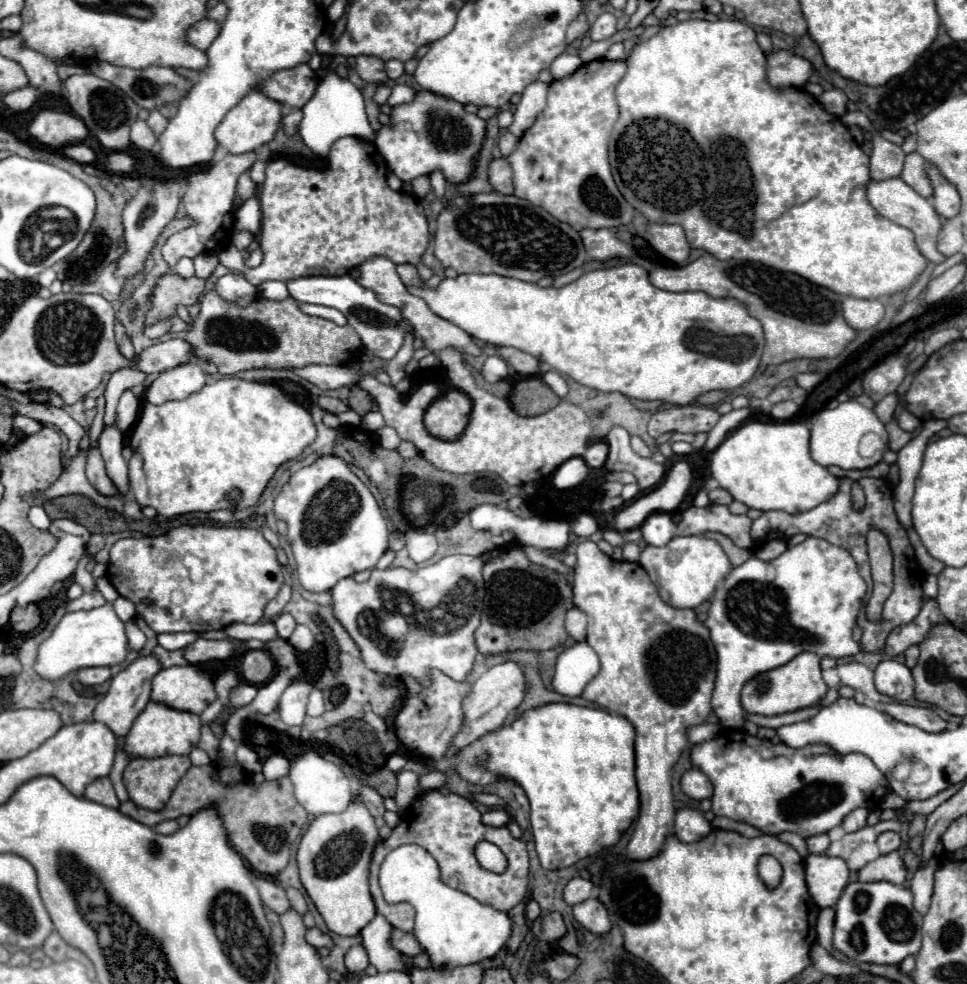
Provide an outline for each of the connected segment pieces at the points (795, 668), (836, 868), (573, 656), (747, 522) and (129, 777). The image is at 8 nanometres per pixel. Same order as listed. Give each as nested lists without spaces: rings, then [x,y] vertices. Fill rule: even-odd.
[[[802,652],[796,658],[792,658],[788,664],[762,672],[752,680],[748,680],[742,688],[740,702],[748,714],[776,716],[776,714],[786,714],[786,712],[794,712],[818,704],[824,698],[826,690],[828,686],[824,684],[820,674],[820,658],[812,652]]]
[[[810,854],[806,858],[806,886],[820,908],[832,908],[848,884],[848,866],[842,858]]]
[[[576,642],[558,656],[554,690],[564,696],[580,696],[586,684],[600,672],[596,652],[586,642]]]
[[[710,504],[706,508],[690,506],[682,512],[676,536],[692,536],[692,534],[706,534],[706,532],[720,532],[728,536],[740,548],[756,548],[756,542],[750,538],[752,520],[748,516],[736,516],[722,504]]]
[[[188,756],[136,758],[124,772],[124,784],[130,800],[146,810],[160,810],[168,802],[174,786],[190,768]]]

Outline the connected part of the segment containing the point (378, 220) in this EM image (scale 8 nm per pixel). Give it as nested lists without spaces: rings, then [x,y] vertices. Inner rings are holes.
[[[340,138],[332,144],[326,156],[328,166],[324,170],[316,168],[296,168],[292,162],[274,158],[266,164],[266,180],[260,184],[260,210],[262,210],[262,232],[258,234],[258,244],[264,254],[262,264],[244,270],[244,278],[260,286],[266,280],[296,280],[302,276],[344,276],[350,268],[356,268],[376,256],[386,256],[394,264],[414,264],[420,276],[428,280],[432,270],[420,264],[420,258],[430,242],[428,220],[424,206],[418,198],[408,192],[396,192],[386,184],[386,164],[378,154],[376,146],[362,138]]]

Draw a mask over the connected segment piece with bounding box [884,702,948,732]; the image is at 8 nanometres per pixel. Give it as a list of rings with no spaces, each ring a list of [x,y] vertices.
[[[890,702],[890,704],[884,706],[884,712],[890,714],[892,718],[904,722],[904,724],[918,726],[926,732],[942,732],[942,730],[948,728],[948,724],[932,708],[920,708],[920,706]]]

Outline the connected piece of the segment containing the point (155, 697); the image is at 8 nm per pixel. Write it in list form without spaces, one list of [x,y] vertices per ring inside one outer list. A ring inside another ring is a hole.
[[[172,666],[160,670],[152,678],[152,702],[164,704],[180,712],[202,714],[202,710],[216,700],[212,678],[196,666]]]

